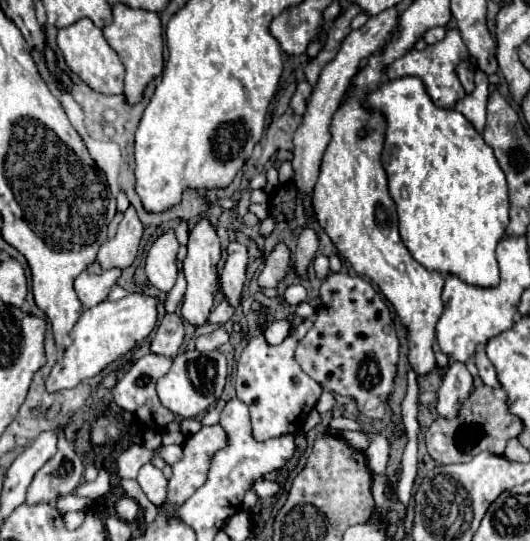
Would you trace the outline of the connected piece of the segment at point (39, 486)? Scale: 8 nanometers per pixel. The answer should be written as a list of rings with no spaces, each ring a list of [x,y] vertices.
[[[59,433],[57,453],[35,473],[27,489],[27,503],[55,503],[61,493],[73,493],[81,481],[83,469],[85,465],[75,453],[73,441],[67,441],[65,433]]]

